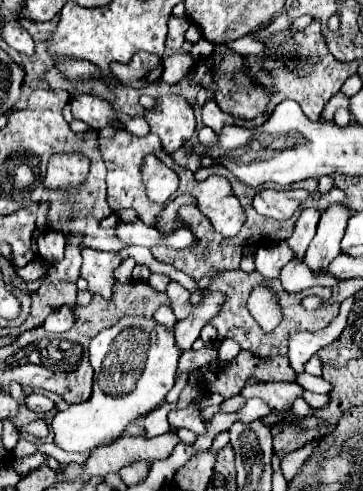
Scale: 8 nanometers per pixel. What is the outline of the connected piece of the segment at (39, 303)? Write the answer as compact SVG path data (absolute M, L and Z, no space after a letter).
M46 276L40 278L40 288L31 295L31 311L21 325L21 334L39 327L50 312L60 306L76 306L76 284L74 282L50 282Z

